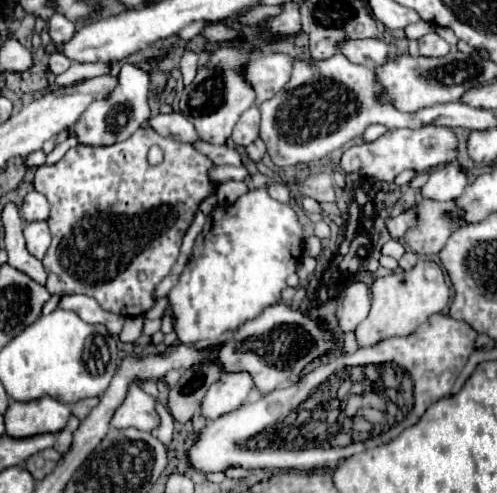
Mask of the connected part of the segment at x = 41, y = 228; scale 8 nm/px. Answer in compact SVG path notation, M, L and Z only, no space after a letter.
M30 222L24 226L24 236L26 236L28 252L32 252L38 260L42 260L46 250L50 248L50 242L52 242L48 224L46 222Z

